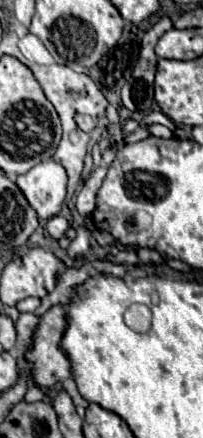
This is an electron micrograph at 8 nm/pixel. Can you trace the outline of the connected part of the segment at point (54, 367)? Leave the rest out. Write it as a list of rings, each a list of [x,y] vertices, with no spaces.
[[[57,304],[41,316],[33,334],[33,348],[27,352],[27,360],[35,364],[33,378],[41,388],[53,388],[63,378],[71,376],[71,362],[63,348],[59,348],[63,328],[67,328],[67,320],[63,320],[63,304]]]

